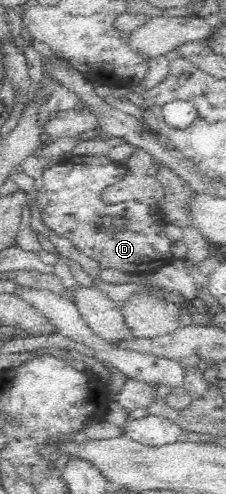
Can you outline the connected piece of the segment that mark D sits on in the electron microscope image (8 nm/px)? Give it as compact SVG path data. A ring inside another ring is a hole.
M108 154L74 156L48 168L43 173L43 188L48 198L44 222L48 220L45 224L48 228L52 228L58 236L68 238L95 261L100 270L113 268L136 275L157 273L176 260L172 254L172 240L162 231L168 221L161 216L160 206L138 201L110 205L102 199L103 191L108 186L121 182L128 174L128 168L114 162ZM60 218L66 222L72 220L72 234L68 234L68 230L62 230L60 234ZM114 218L121 219L123 224L113 228L103 226L105 219Z

